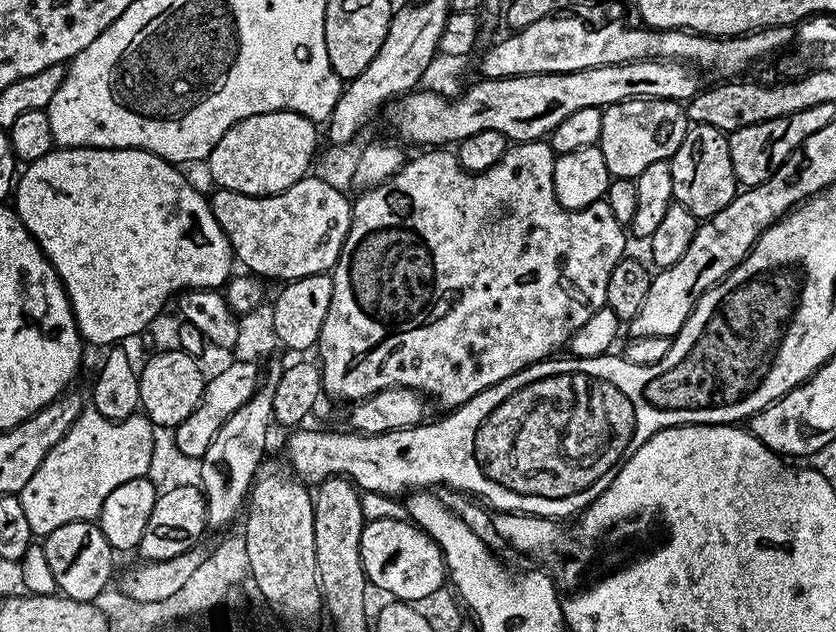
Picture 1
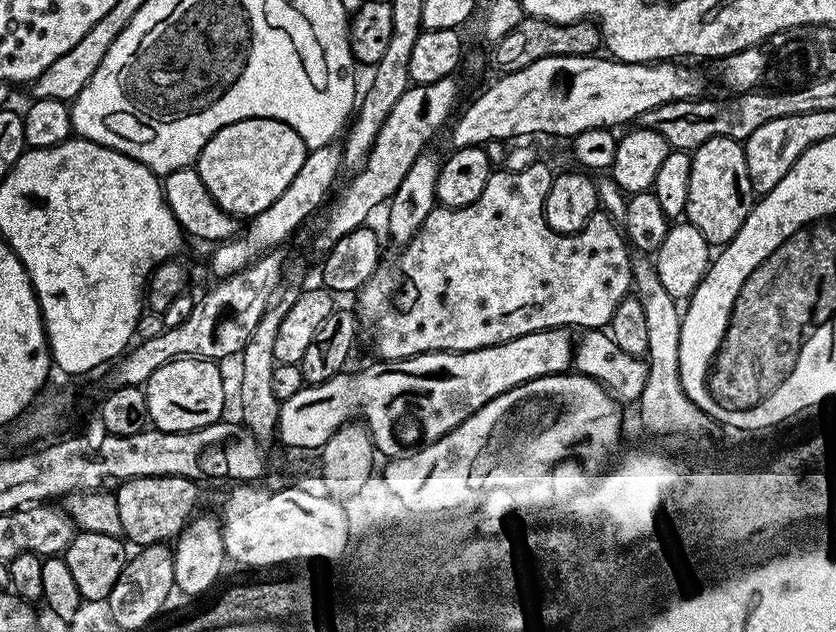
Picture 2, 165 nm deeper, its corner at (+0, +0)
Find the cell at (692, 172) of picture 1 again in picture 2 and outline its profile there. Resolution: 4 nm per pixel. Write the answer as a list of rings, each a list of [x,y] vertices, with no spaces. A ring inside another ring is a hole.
[[[719,136],[702,142],[691,153],[690,186],[686,193],[687,223],[696,227],[709,246],[728,244],[738,234],[742,222],[750,214],[754,193],[750,186],[750,170],[746,170],[746,154],[741,141]]]

